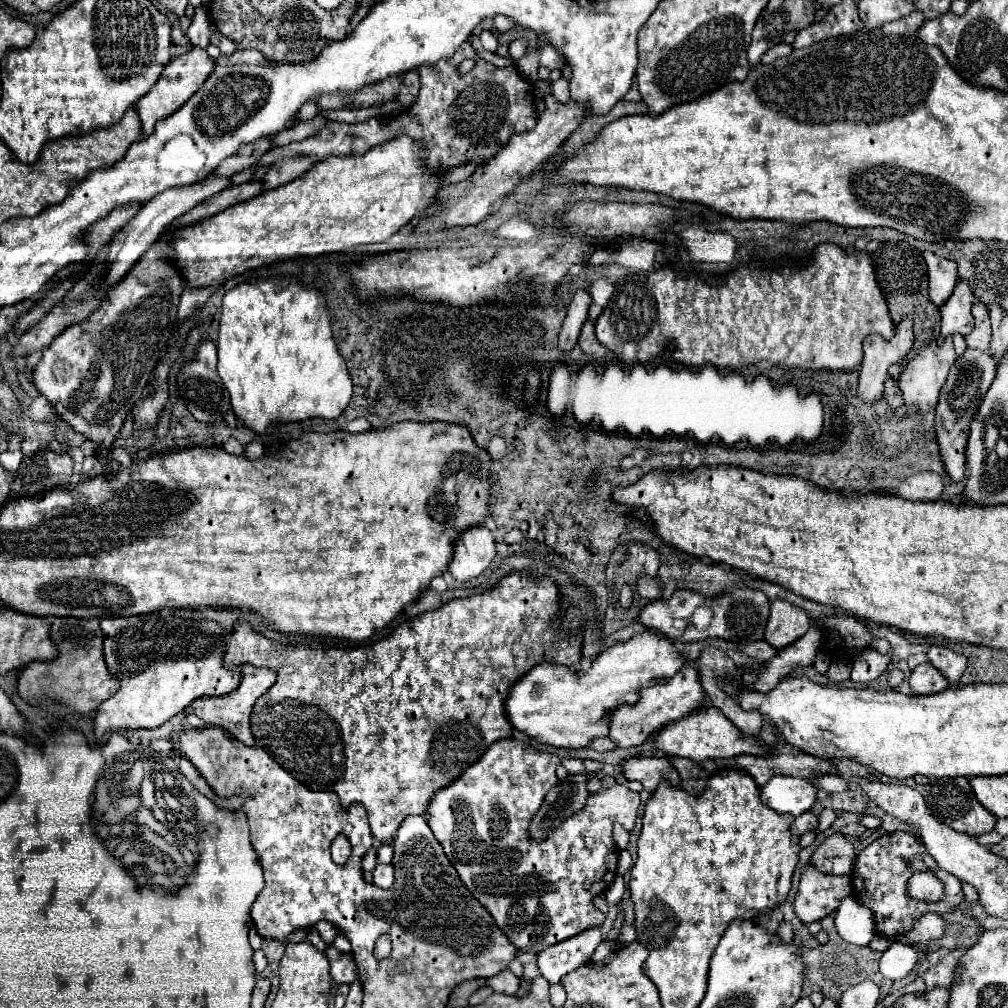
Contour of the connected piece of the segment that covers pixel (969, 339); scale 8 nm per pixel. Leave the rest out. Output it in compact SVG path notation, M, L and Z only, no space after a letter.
M975 302L973 306L973 316L975 316L975 328L971 334L965 336L965 342L969 348L989 352L989 342L991 342L991 324L989 324L989 310Z

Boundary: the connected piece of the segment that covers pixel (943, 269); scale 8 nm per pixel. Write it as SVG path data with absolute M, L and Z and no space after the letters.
M923 252L923 258L929 274L929 300L935 306L943 306L957 284L957 264L953 260L935 256L933 252Z

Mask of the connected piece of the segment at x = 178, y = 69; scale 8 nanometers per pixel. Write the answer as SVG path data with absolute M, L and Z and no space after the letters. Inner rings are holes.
M193 48L177 58L173 58L165 68L163 68L163 74L161 78L155 82L155 86L143 96L139 98L139 102L135 104L137 110L139 110L139 118L141 118L141 124L143 124L143 134L151 134L157 120L163 120L167 116L171 116L173 112L177 112L203 84L205 80L211 76L211 72L215 70L215 60L203 50L203 48Z

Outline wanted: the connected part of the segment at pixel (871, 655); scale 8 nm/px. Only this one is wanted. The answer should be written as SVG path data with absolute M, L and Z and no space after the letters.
M865 650L863 654L859 654L859 658L853 664L853 672L851 672L851 680L853 682L871 682L875 680L879 674L885 672L885 668L889 666L889 658L879 654L877 650Z

